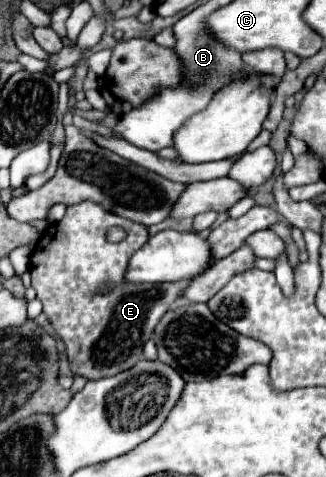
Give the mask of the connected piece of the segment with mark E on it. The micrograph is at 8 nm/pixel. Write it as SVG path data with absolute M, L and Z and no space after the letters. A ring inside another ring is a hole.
M83 201L67 207L65 217L59 223L51 223L41 239L33 247L31 255L31 279L37 291L37 299L43 303L43 313L61 335L67 357L71 363L71 371L75 375L83 375L87 379L101 379L117 375L125 369L131 369L143 357L143 345L153 333L157 321L165 315L169 305L181 295L181 291L189 285L189 279L181 283L129 283L125 281L125 271L131 255L145 245L149 239L147 227L141 223L133 223L129 219L107 213L101 205L93 201ZM119 225L127 229L127 237L121 243L109 243L105 233L109 227Z

